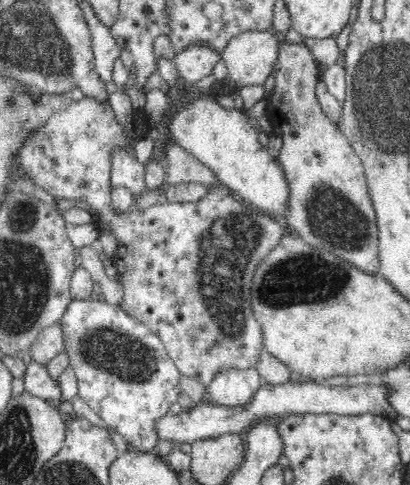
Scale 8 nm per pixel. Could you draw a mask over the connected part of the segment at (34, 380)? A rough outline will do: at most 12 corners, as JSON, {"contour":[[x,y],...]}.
{"contour":[[32,360],[23,381],[31,395],[62,401],[60,384],[47,366]]}

